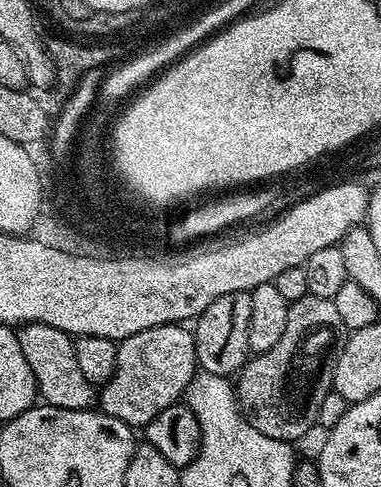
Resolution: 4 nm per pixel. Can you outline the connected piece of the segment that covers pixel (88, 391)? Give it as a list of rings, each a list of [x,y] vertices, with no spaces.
[[[26,322],[17,330],[20,351],[24,351],[24,359],[28,359],[28,367],[32,367],[34,382],[38,384],[38,397],[45,404],[64,407],[65,409],[89,409],[95,404],[96,389],[88,379],[84,379],[80,365],[77,363],[75,338],[70,334],[60,331],[56,327],[48,327],[48,323]]]

